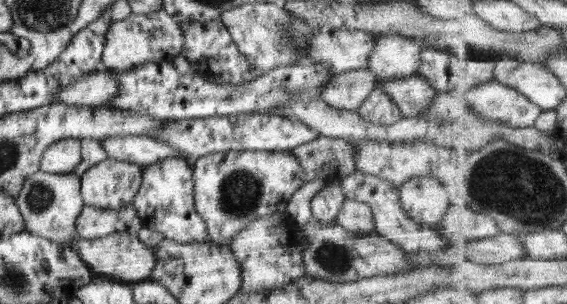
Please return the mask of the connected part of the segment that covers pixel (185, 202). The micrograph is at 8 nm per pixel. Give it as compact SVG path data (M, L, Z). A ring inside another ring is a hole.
M178 158L143 166L142 183L132 201L143 227L162 233L164 239L178 240L180 244L209 241L206 224L194 206L194 179L192 161Z

